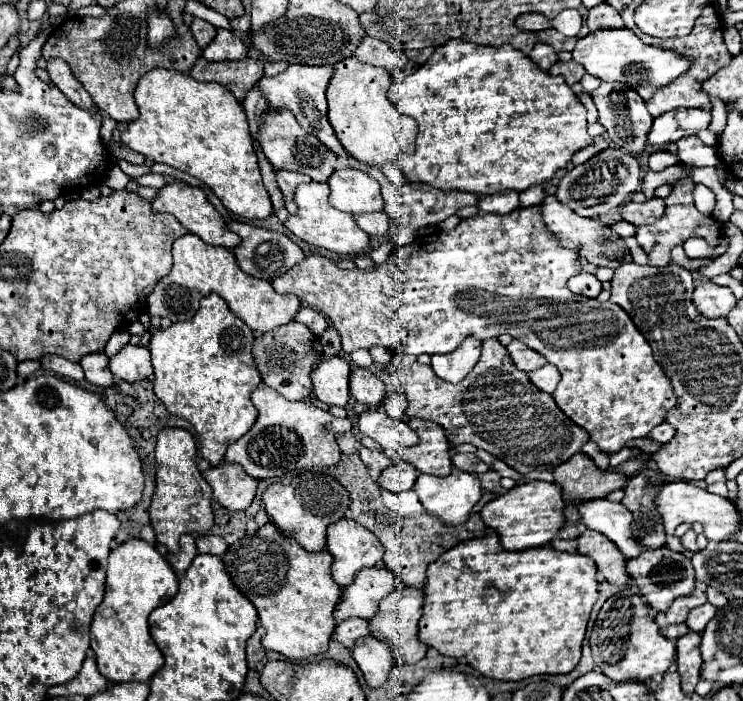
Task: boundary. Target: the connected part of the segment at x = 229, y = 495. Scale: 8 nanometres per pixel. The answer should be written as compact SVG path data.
M220 464L204 472L206 482L212 486L214 500L228 510L246 510L256 494L258 480L248 476L240 464Z

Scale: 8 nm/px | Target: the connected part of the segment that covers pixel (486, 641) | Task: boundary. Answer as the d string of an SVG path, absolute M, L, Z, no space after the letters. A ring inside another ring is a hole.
M484 536L484 538L472 538L466 542L456 544L454 548L446 550L436 562L428 566L426 572L426 584L424 584L424 614L420 618L420 640L426 646L436 648L442 656L452 658L466 658L466 662L478 670L480 674L494 678L494 680L524 680L538 674L566 674L574 670L574 666L580 660L580 648L586 632L586 624L590 618L590 610L594 602L598 600L598 578L596 578L596 566L592 558L586 558L582 554L568 554L554 548L530 548L522 552L508 552L502 548L500 540L496 536Z

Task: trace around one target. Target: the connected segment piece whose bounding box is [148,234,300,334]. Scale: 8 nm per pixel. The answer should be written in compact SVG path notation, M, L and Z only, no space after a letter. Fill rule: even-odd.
M196 234L180 236L172 246L174 266L168 276L164 276L154 292L148 296L148 314L170 318L172 322L190 320L198 310L198 300L210 292L222 296L228 308L242 318L254 332L270 332L286 322L290 322L300 310L300 300L294 294L276 294L270 282L248 276L236 264L232 250L222 246L210 246L202 242Z

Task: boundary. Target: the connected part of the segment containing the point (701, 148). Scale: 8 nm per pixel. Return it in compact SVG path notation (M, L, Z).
M696 136L680 138L676 146L678 146L678 158L686 166L720 166L718 150L704 146Z

